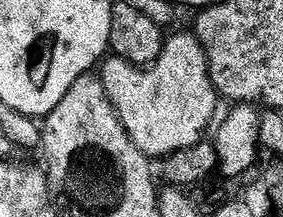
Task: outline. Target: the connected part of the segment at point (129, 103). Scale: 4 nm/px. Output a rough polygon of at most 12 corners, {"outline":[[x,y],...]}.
{"outline":[[169,36],[143,71],[100,82],[149,158],[196,145],[217,116],[204,48]]}

